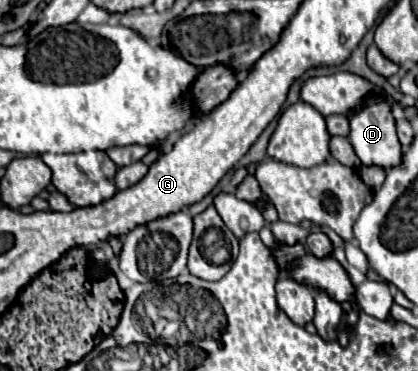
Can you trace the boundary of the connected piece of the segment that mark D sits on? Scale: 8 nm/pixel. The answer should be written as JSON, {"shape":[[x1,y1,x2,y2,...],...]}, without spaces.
{"shape":[[370,94,364,98,362,110,352,112,348,116,348,120,350,120,348,140,364,166,382,166,384,170,388,170,388,168,400,164,402,152,400,152,400,142,396,136,396,122,394,122,394,116,390,112,388,102,384,102,376,94]]}

